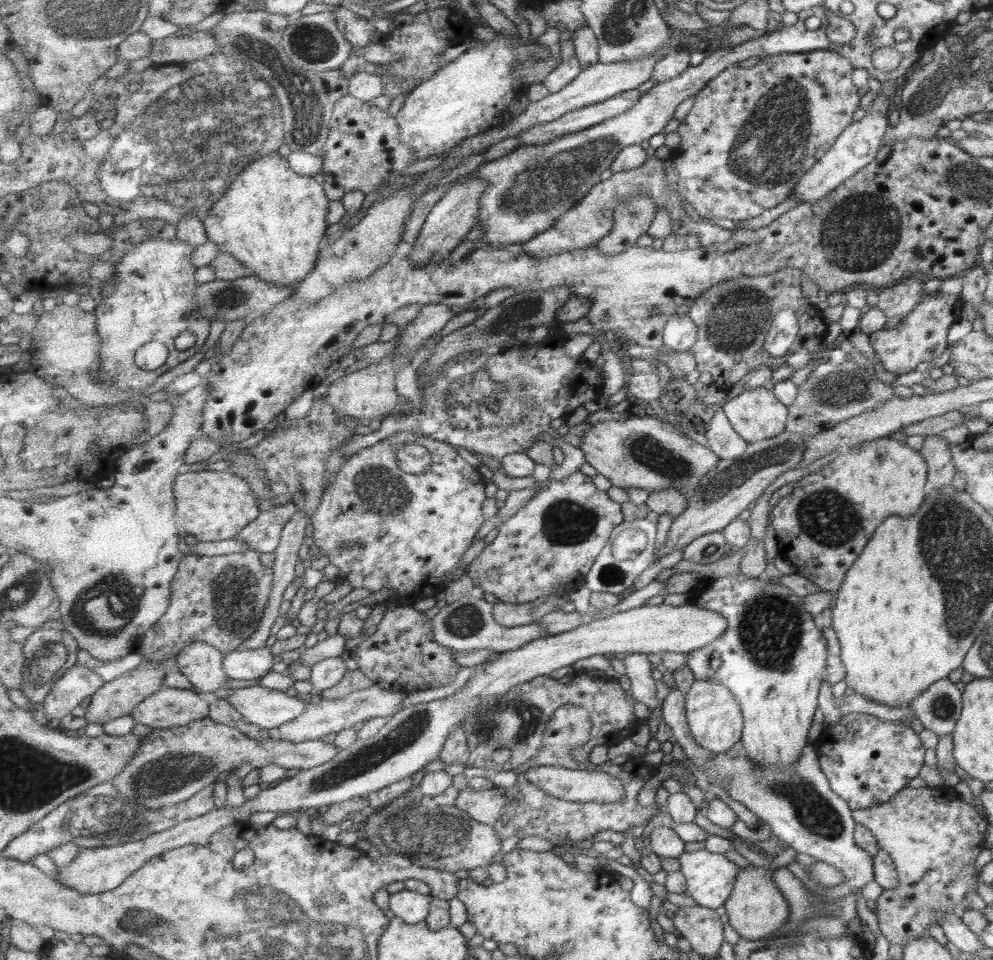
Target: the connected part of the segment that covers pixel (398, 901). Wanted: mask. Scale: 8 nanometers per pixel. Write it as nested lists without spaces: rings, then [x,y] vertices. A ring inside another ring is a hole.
[[[405,889],[389,894],[389,909],[395,917],[403,918],[409,924],[417,924],[429,918],[433,896]]]

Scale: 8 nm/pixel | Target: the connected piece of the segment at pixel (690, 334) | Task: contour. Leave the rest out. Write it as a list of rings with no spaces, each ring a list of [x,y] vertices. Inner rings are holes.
[[[675,314],[666,324],[664,344],[665,349],[672,352],[691,352],[697,344],[697,324],[688,314]]]

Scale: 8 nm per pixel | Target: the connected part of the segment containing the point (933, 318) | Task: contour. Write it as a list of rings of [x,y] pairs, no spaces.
[[[937,290],[917,303],[907,316],[901,318],[895,328],[867,334],[869,344],[883,369],[900,375],[915,371],[919,362],[931,364],[933,359],[948,349],[945,338],[947,329],[960,318],[958,308],[961,304],[959,295],[945,294]]]

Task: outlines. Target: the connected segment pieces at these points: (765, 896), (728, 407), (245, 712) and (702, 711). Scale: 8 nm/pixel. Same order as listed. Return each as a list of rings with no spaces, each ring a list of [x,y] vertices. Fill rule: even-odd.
[[[786,847],[769,859],[770,868],[755,866],[752,864],[737,870],[736,880],[733,882],[732,892],[728,894],[728,901],[723,907],[728,916],[728,923],[740,937],[749,941],[767,940],[771,934],[781,928],[787,922],[789,916],[789,906],[786,899],[781,895],[781,891],[775,886],[775,881],[771,878],[772,869],[780,868],[795,861],[795,853],[792,848]]]
[[[762,386],[743,390],[720,404],[729,425],[748,443],[771,438],[785,427],[787,407]]]
[[[261,686],[238,689],[227,699],[245,720],[264,729],[279,728],[303,716],[310,706],[299,698]]]
[[[695,680],[685,694],[689,727],[697,739],[697,745],[714,754],[725,754],[741,736],[740,705],[735,696],[727,688],[712,681]]]

